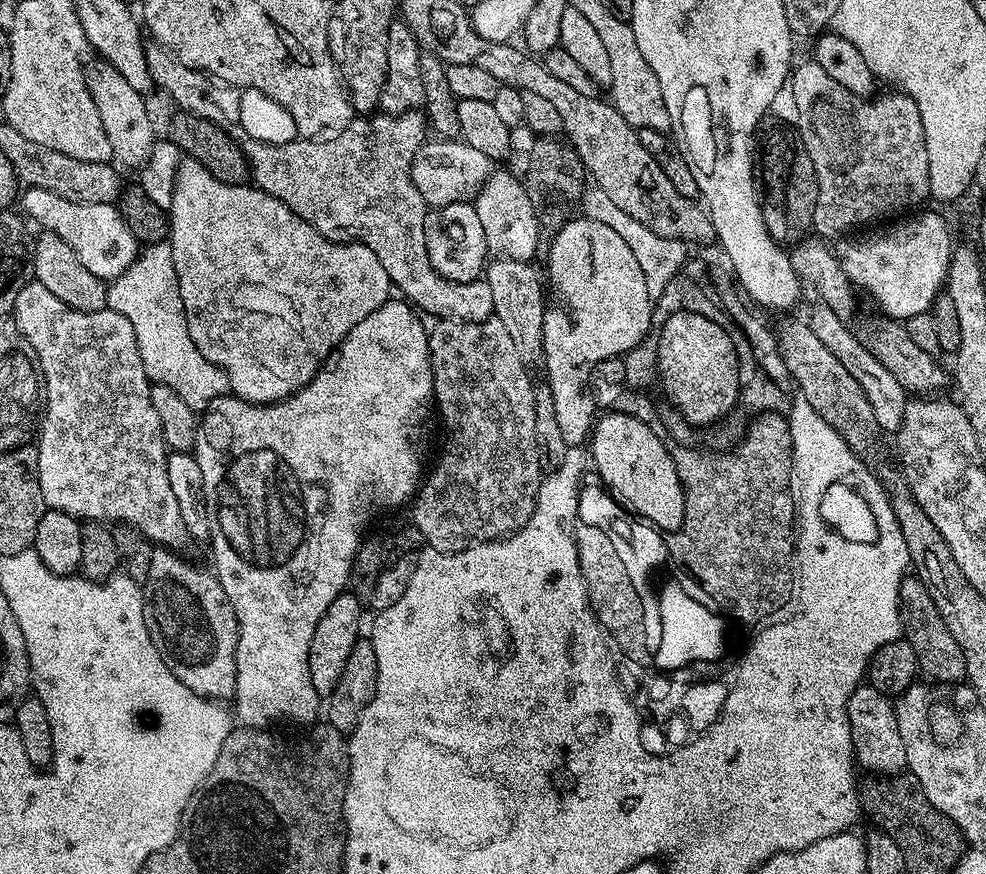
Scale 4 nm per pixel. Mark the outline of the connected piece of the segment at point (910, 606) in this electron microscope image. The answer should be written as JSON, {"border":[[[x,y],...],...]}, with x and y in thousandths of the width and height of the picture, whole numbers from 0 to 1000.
{"border":[[[928,657],[918,658],[913,667],[913,721],[915,730],[927,739],[930,765],[936,772],[938,769],[942,779],[974,780],[979,777],[980,757],[976,753],[976,739],[968,735],[968,725],[963,725],[959,712],[955,712],[955,703],[951,703],[951,693],[947,693],[943,675]]]}

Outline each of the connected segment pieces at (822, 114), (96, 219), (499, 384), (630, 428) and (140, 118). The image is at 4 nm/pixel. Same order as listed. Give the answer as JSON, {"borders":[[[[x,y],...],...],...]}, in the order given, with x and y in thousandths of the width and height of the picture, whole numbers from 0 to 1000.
{"borders":[[[[826,71],[809,73],[805,82],[811,86],[811,92],[802,93],[808,117],[805,142],[830,204],[830,236],[826,236],[823,264],[844,277],[859,271],[868,263],[863,261],[871,256],[908,243],[920,244],[925,240],[920,238],[940,230],[943,188],[939,181],[935,135],[924,114],[912,109],[867,110],[842,89],[834,76]]],[[[31,214],[23,216],[18,233],[24,237],[23,246],[29,253],[42,256],[44,264],[59,268],[59,272],[79,291],[79,300],[103,322],[119,320],[138,299],[140,277],[118,233],[71,231],[51,217]]],[[[496,364],[489,368],[469,368],[468,366],[443,365],[442,372],[437,372],[434,382],[434,408],[438,420],[438,451],[440,454],[441,470],[446,470],[446,481],[450,484],[450,509],[446,513],[446,523],[438,535],[438,541],[429,546],[424,559],[424,566],[417,573],[418,581],[417,598],[428,606],[428,616],[433,626],[445,632],[467,632],[479,622],[495,622],[499,618],[509,618],[524,609],[529,602],[538,597],[544,578],[544,563],[548,559],[550,537],[546,529],[546,510],[542,506],[542,435],[535,431],[537,422],[525,410],[525,400],[517,388],[517,382],[509,368],[502,364]]],[[[617,469],[612,473],[613,476],[603,482],[602,489],[598,495],[598,509],[600,508],[600,517],[598,513],[598,526],[602,532],[604,531],[604,540],[608,551],[615,551],[617,556],[619,556],[620,563],[624,563],[625,568],[629,569],[629,572],[632,572],[632,576],[635,580],[640,582],[648,582],[651,588],[656,588],[660,590],[661,594],[665,595],[665,598],[661,603],[666,602],[666,600],[672,600],[675,604],[690,604],[692,600],[692,593],[696,588],[696,574],[694,573],[694,557],[692,556],[692,551],[688,547],[688,538],[686,537],[687,523],[683,522],[678,509],[673,509],[671,505],[669,505],[669,499],[664,494],[660,489],[662,487],[656,481],[648,481],[648,478],[640,476],[637,473],[629,473],[624,469]]],[[[112,76],[104,77],[98,82],[90,81],[87,90],[89,103],[95,112],[95,121],[99,126],[99,135],[103,135],[103,149],[108,149],[108,158],[112,158],[114,183],[123,193],[141,195],[150,184],[152,172],[160,160],[157,149],[154,148],[154,137],[150,134],[147,106],[136,103],[136,98],[132,98],[132,94],[128,94],[128,89],[120,85],[120,80]]]]}

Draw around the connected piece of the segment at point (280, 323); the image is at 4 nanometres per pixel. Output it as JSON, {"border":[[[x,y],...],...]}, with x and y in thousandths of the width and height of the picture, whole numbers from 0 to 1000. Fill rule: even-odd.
{"border":[[[194,181],[184,182],[178,196],[178,212],[172,239],[172,278],[176,291],[176,309],[181,314],[181,332],[189,359],[189,373],[193,378],[193,387],[197,387],[197,396],[205,400],[205,410],[217,414],[217,419],[226,423],[234,452],[243,453],[256,462],[281,462],[283,458],[289,458],[304,444],[310,443],[346,387],[356,375],[363,373],[363,368],[367,368],[371,359],[379,359],[383,350],[396,342],[394,315],[391,309],[387,309],[387,300],[383,300],[379,286],[362,278],[341,279],[332,275],[282,227],[259,213],[227,211],[217,204],[217,199],[209,195],[209,190]]]}

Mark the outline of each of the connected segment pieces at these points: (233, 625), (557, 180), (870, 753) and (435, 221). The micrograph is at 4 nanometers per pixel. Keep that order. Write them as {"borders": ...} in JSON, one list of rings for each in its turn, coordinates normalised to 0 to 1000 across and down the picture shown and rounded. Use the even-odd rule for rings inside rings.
{"borders":[[[[155,626],[152,638],[152,652],[144,665],[146,680],[146,711],[148,721],[162,746],[164,757],[197,794],[208,801],[220,803],[234,802],[239,795],[239,745],[241,744],[241,712],[237,707],[237,693],[229,684],[218,658],[210,649],[202,650],[194,645],[182,630],[172,627]]],[[[545,158],[542,172],[538,172],[533,181],[533,188],[535,193],[529,200],[533,227],[538,227],[538,236],[542,236],[549,267],[562,268],[576,252],[581,251],[589,232],[589,224],[594,216],[592,188],[579,165],[568,158]]],[[[879,780],[873,781],[860,800],[860,825],[866,870],[875,882],[877,879],[878,882],[884,883],[880,886],[898,889],[916,884],[920,880],[919,854],[915,854],[915,835],[911,835],[909,807],[898,793]]],[[[478,232],[457,233],[451,238],[435,241],[434,252],[430,256],[428,273],[434,287],[435,300],[440,304],[440,309],[451,316],[453,320],[472,325],[484,319],[492,310],[493,299],[496,296],[497,289],[493,281],[493,268],[489,268],[489,254],[485,254],[485,245]]]]}

